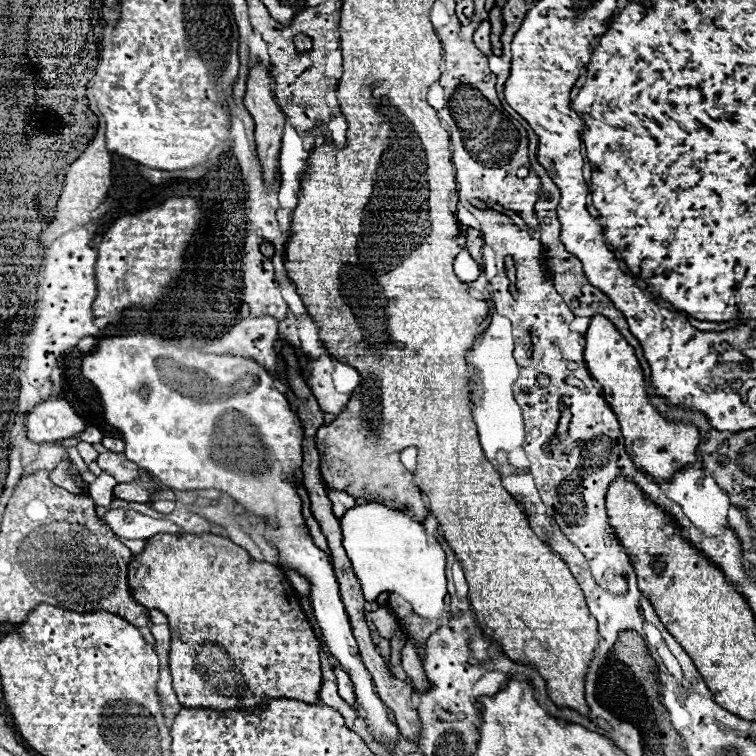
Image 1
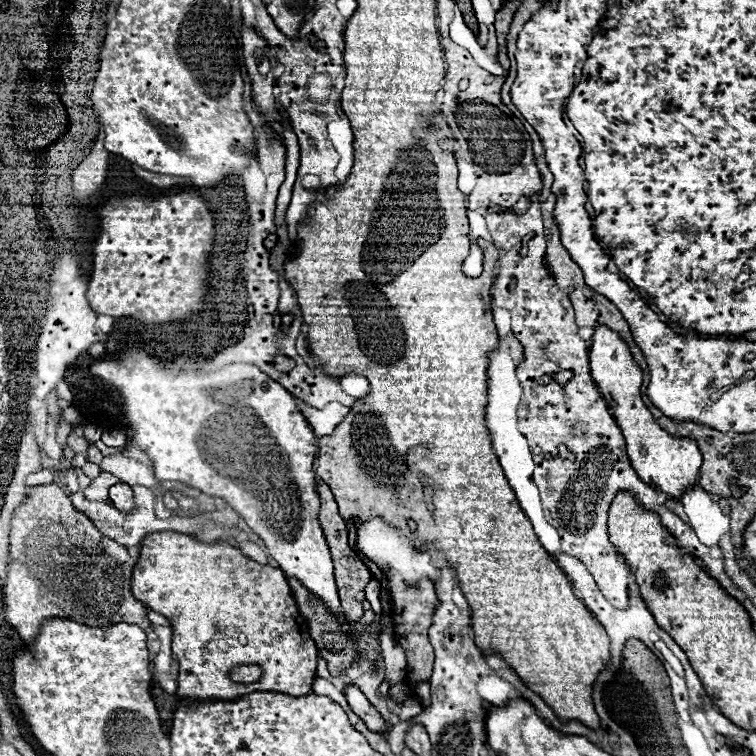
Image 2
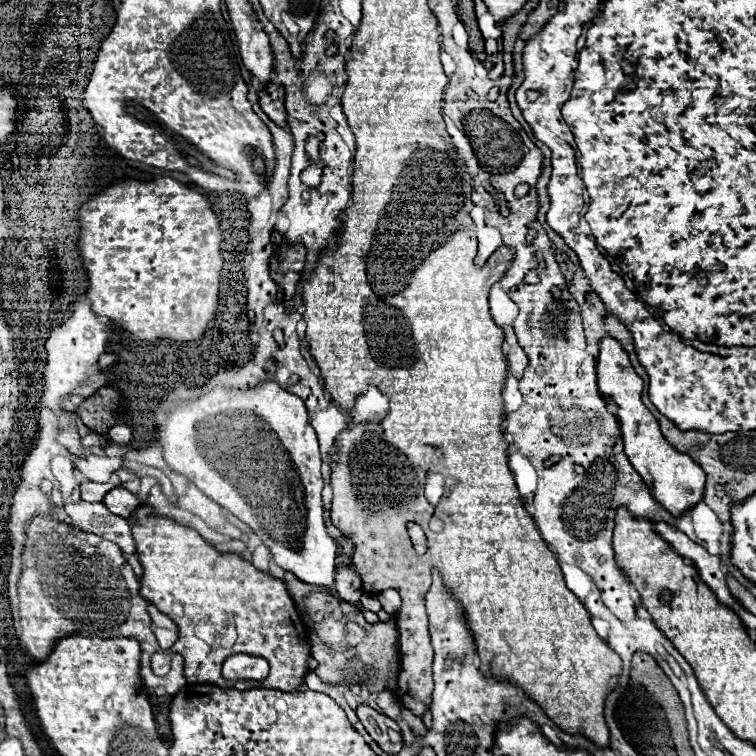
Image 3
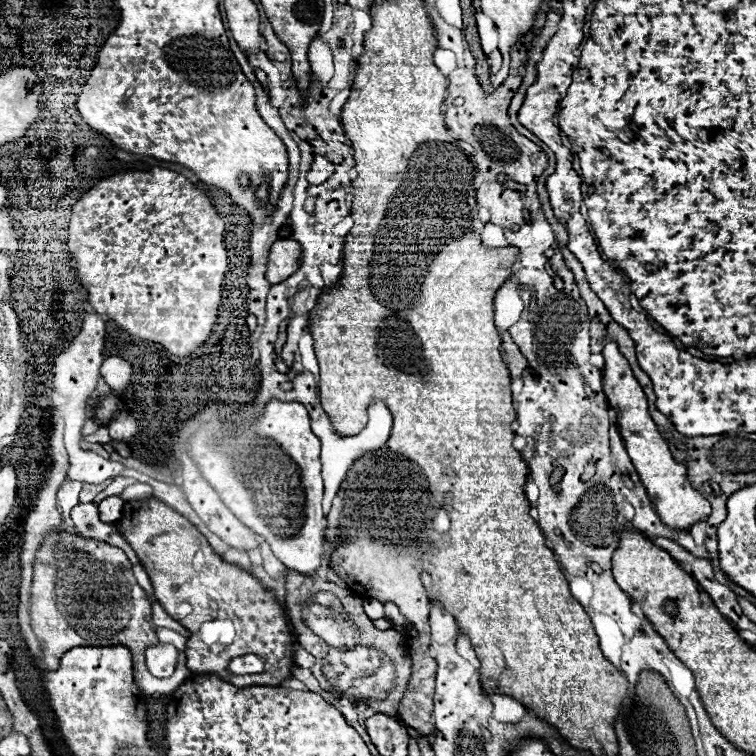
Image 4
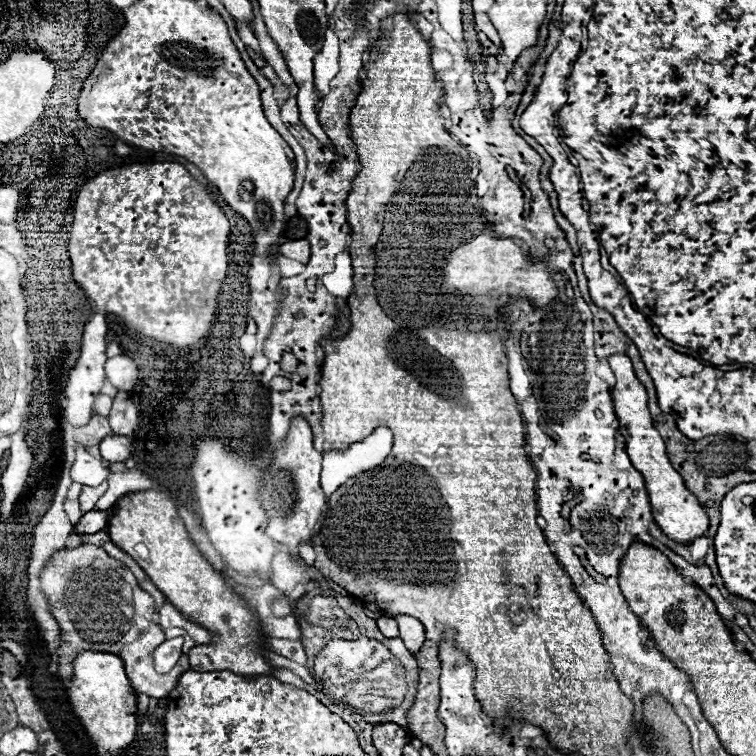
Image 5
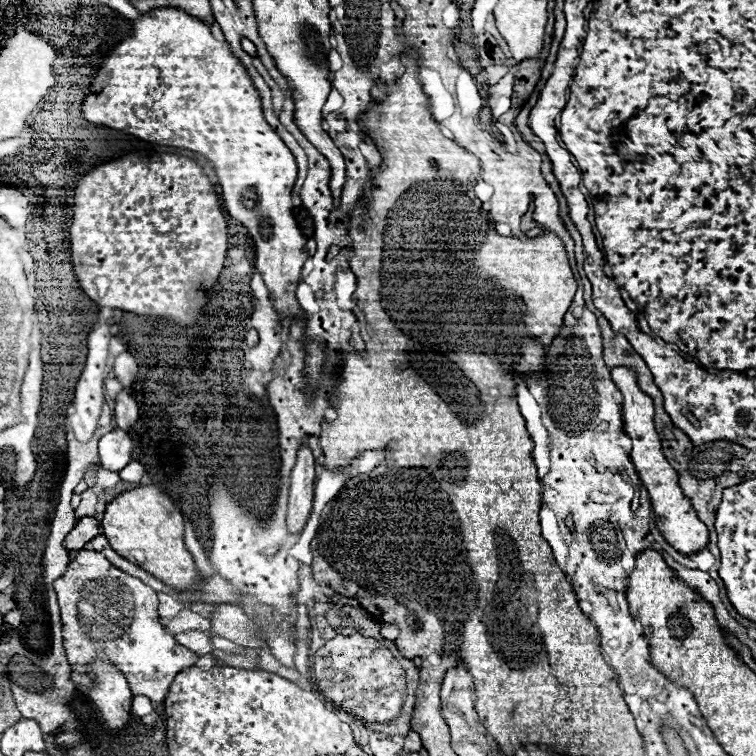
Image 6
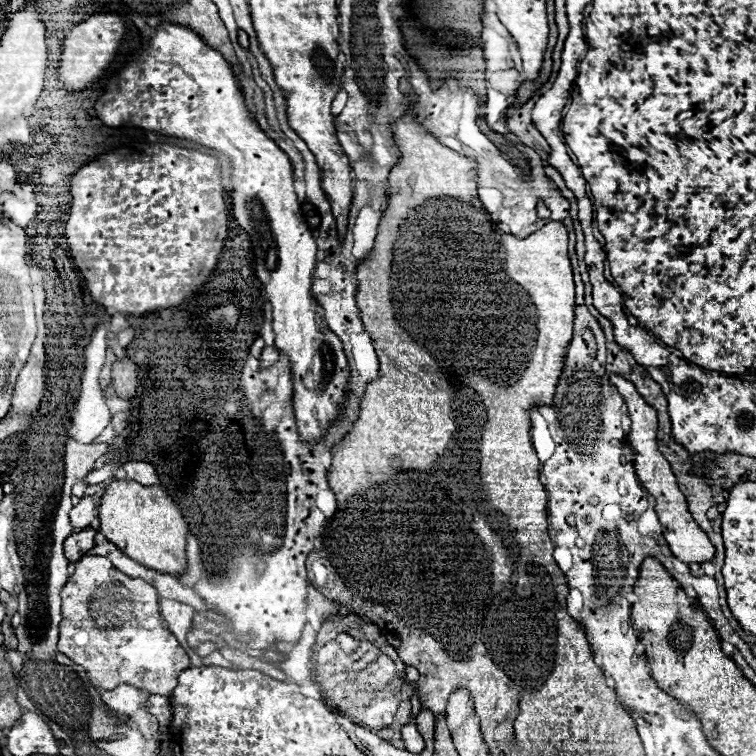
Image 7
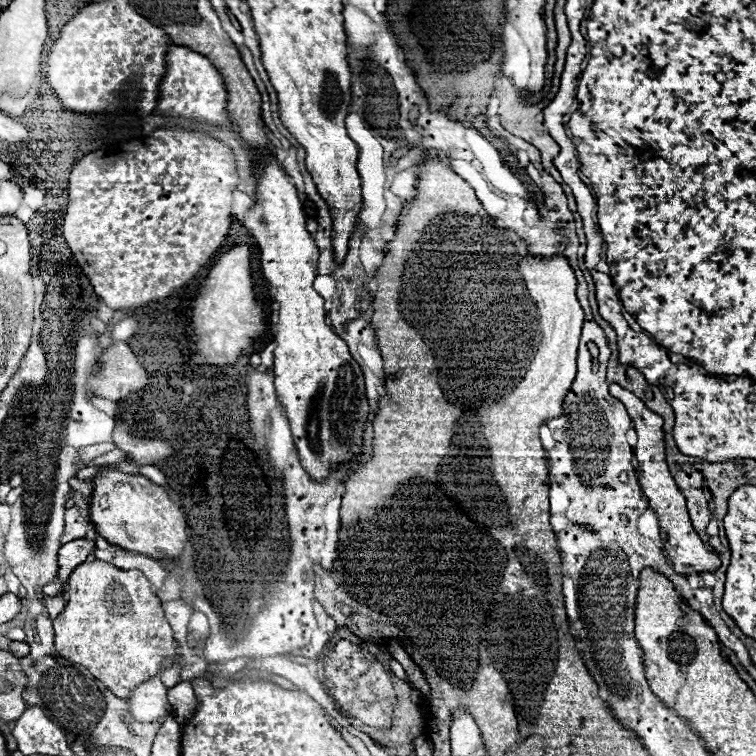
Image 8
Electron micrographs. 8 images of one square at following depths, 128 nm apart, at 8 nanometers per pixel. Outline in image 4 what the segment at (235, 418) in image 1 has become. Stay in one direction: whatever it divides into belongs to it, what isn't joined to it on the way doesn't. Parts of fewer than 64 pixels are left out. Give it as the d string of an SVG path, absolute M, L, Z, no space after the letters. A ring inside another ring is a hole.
M270 400L264 406L264 412L256 418L256 422L248 424L248 426L232 426L228 422L222 420L210 420L204 426L200 426L196 430L196 434L188 440L186 444L190 458L196 462L202 478L206 478L206 482L210 482L210 486L214 486L214 490L218 492L218 496L222 496L222 502L246 524L250 526L256 534L260 534L264 538L264 542L270 544L274 556L290 570L296 570L304 576L316 576L316 570L322 568L324 558L326 558L326 550L324 550L324 514L322 514L322 494L324 494L324 486L322 486L322 464L320 464L320 440L312 434L310 430L310 416L308 410L300 404L300 402L282 402L282 400Z

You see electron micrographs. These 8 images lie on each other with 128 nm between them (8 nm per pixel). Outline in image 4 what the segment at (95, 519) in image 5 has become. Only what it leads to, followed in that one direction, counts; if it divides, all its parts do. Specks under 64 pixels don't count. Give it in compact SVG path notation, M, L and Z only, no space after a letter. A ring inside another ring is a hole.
M108 496L98 504L100 510L100 518L104 522L116 522L122 518L122 508L124 508L124 500L120 496Z

